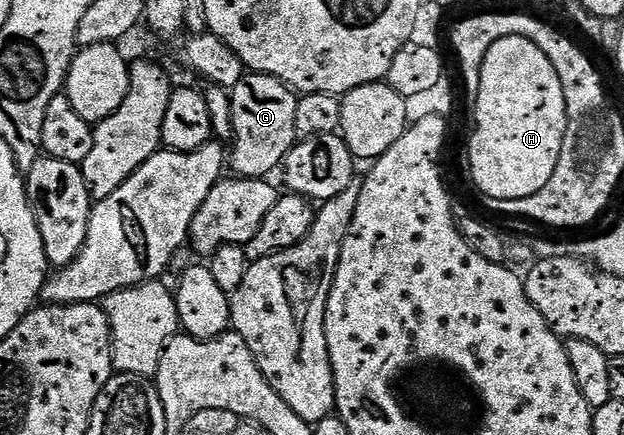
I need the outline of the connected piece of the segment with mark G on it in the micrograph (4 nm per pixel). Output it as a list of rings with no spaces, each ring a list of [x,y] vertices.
[[[247,74],[240,82],[236,82],[234,88],[229,89],[230,105],[232,106],[232,126],[234,135],[232,145],[228,152],[228,164],[235,168],[237,175],[242,178],[266,178],[274,167],[281,165],[286,159],[286,155],[294,149],[296,141],[299,139],[296,130],[296,106],[299,97],[293,88],[284,82],[280,82],[274,76],[263,76],[261,74]]]

